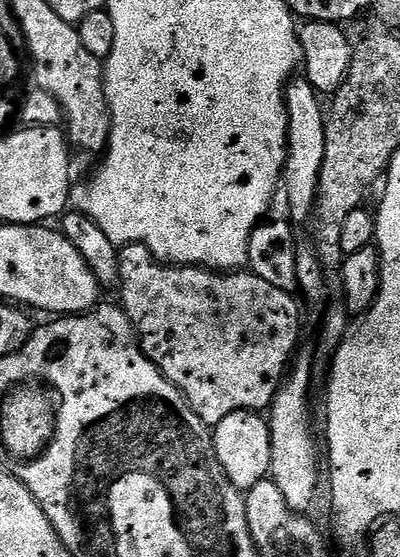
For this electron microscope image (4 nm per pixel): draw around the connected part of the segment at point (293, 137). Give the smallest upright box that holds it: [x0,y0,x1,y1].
[282,76,325,225]

